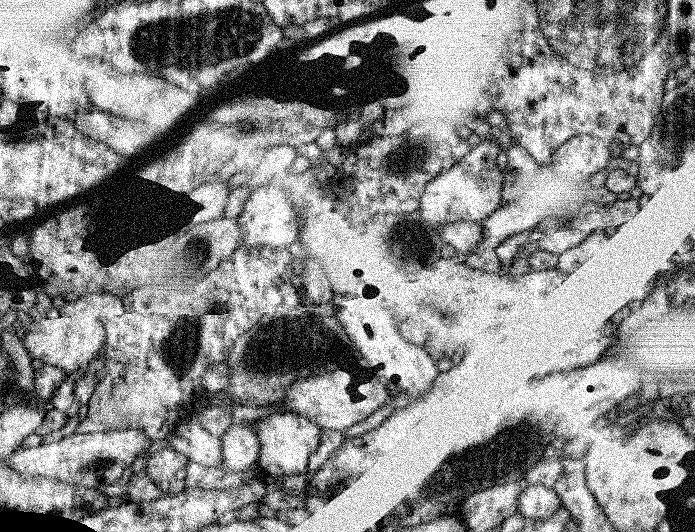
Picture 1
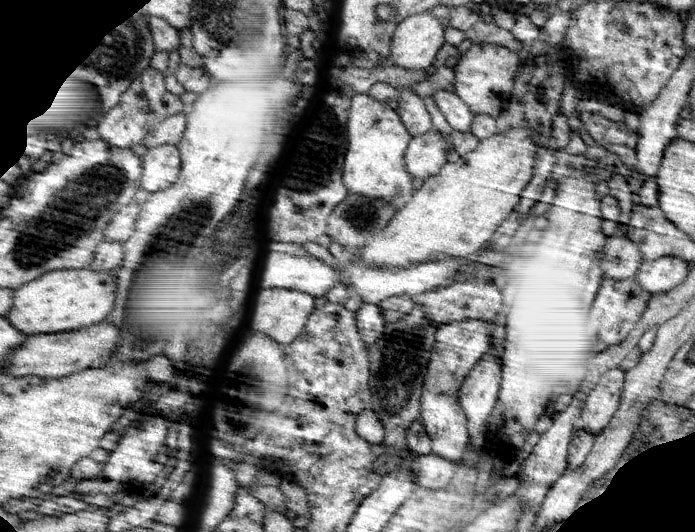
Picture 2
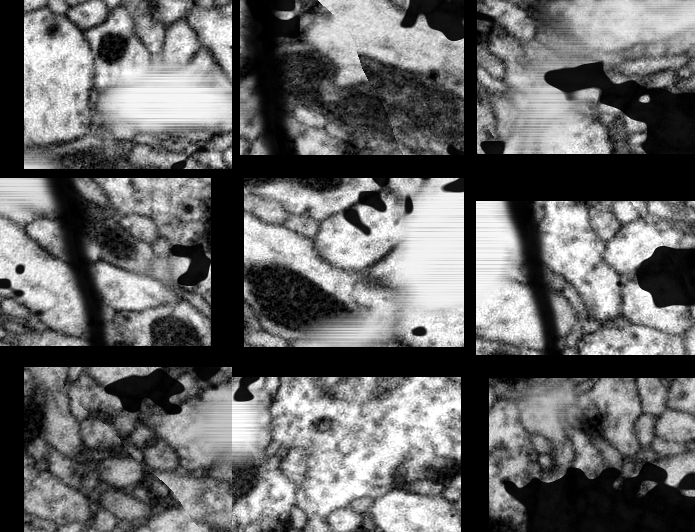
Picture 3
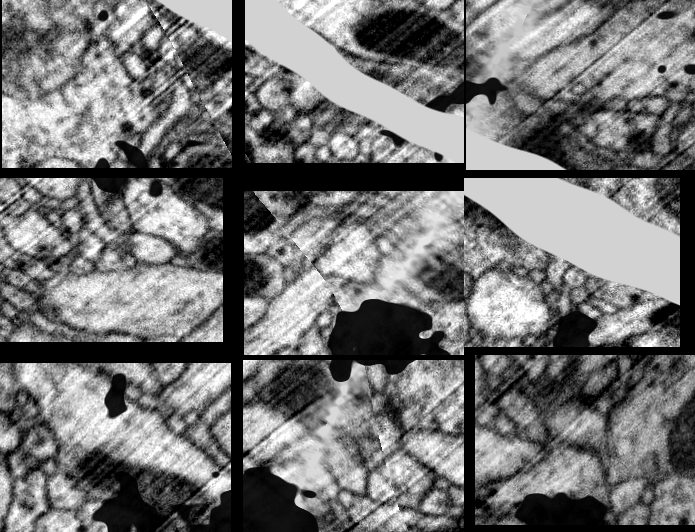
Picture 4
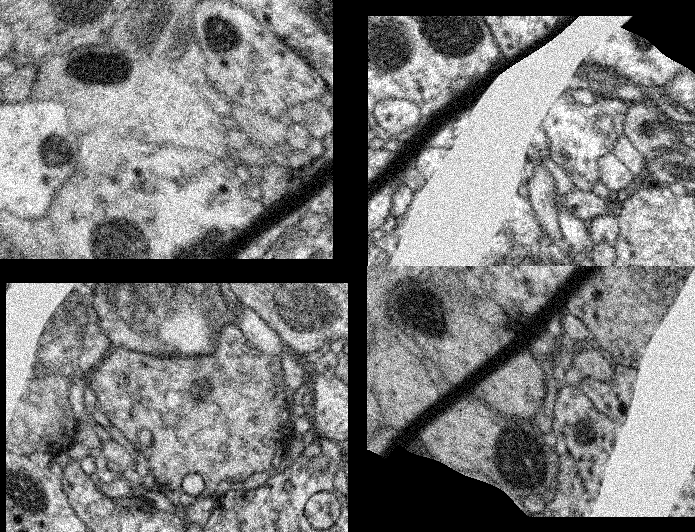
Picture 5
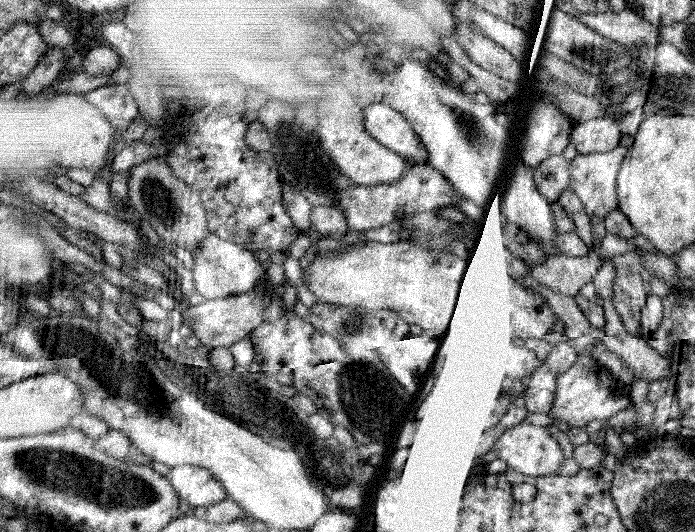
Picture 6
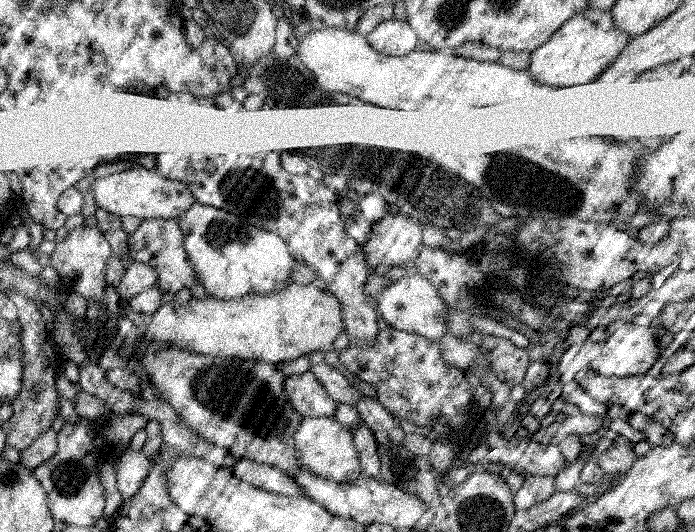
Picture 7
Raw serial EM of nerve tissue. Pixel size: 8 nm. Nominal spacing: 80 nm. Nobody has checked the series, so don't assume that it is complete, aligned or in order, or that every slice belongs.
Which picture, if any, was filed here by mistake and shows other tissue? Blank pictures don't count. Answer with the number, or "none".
5

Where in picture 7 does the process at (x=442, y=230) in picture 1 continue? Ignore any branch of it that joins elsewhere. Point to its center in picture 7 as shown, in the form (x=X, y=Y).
(x=137, y=278)

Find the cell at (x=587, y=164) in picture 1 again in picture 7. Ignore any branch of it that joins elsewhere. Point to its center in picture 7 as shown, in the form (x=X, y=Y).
(x=136, y=192)

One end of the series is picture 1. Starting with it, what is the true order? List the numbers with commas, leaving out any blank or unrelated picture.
1, 4, 2, 6, 3, 7

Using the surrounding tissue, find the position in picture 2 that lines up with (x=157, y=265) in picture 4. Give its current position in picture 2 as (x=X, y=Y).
(x=430, y=179)

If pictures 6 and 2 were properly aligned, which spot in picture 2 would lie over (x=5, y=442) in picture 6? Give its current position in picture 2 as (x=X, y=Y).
(x=17, y=280)

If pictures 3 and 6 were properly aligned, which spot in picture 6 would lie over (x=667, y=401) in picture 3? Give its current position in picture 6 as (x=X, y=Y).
(x=528, y=388)

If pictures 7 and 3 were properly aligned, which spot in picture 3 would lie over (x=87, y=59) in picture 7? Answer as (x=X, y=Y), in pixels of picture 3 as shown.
(x=391, y=435)

